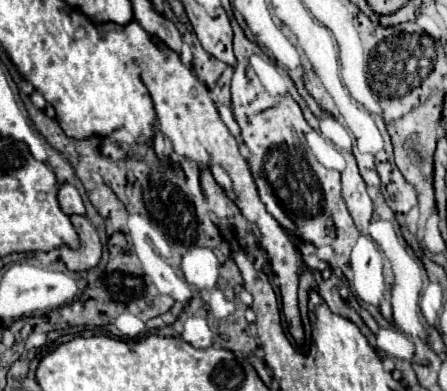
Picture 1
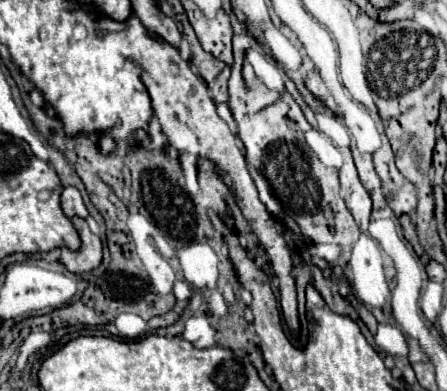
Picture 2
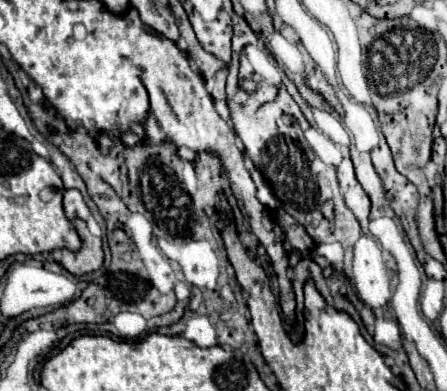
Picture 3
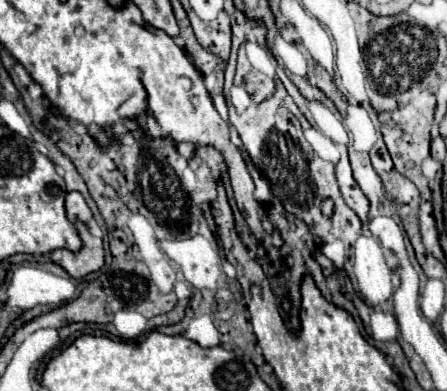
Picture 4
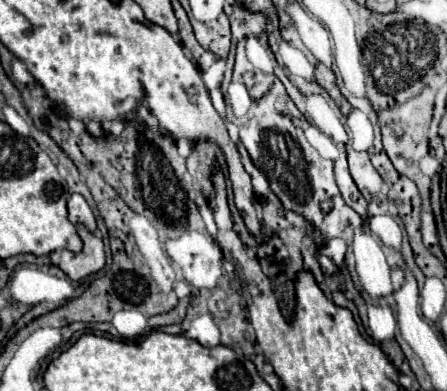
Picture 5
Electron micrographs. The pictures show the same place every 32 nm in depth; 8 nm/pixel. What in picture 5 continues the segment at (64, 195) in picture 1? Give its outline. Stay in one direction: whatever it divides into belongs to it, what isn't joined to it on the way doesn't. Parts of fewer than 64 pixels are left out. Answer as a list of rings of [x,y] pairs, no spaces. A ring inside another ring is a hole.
[[[72,194],[70,200],[68,200],[68,220],[72,224],[82,222],[88,230],[94,230],[94,226],[96,226],[94,214],[92,214],[90,206],[86,204],[86,200],[80,194]]]

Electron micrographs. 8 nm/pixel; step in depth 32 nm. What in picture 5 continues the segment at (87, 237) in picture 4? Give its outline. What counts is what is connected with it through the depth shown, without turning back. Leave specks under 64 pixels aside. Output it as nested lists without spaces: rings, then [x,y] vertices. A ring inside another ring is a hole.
[[[76,224],[78,234],[84,242],[84,248],[74,254],[70,250],[62,250],[62,258],[60,258],[60,268],[74,280],[82,280],[84,276],[98,272],[104,266],[104,246],[102,246],[102,238],[96,238],[94,234],[90,234],[86,230],[84,224]]]

